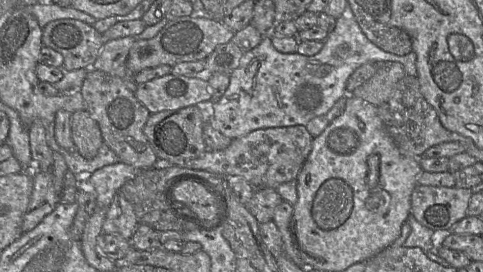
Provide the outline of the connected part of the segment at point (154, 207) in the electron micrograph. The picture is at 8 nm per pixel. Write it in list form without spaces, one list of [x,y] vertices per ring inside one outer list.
[[[177,165],[164,168],[141,169],[139,173],[133,179],[126,182],[120,190],[124,197],[133,205],[140,224],[146,224],[154,230],[159,231],[174,230],[178,232],[189,232],[196,229],[194,223],[184,220],[172,212],[166,198],[165,191],[168,183],[181,173],[199,174],[207,178],[217,189],[222,190],[224,194],[226,194],[227,179],[209,171],[190,169]]]

